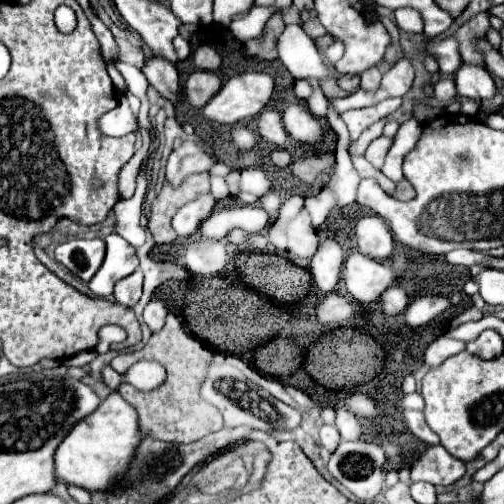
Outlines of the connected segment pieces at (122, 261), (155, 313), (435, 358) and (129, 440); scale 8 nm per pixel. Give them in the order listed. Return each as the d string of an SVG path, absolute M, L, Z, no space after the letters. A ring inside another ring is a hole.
M111 232L105 236L105 244L107 244L107 254L103 266L89 282L89 288L95 296L109 296L113 292L113 284L123 276L129 276L139 266L135 248L125 238L113 236Z
M151 300L147 306L145 306L145 312L143 312L143 320L145 324L149 326L151 332L159 332L165 324L165 316L167 316L167 308L161 300Z
M437 338L427 350L425 350L425 356L423 356L423 364L429 366L429 368L435 368L435 366L441 366L445 358L457 354L465 350L465 342L459 342L459 340L451 340L451 338Z
M119 392L109 394L101 400L99 408L79 420L71 432L63 438L63 442L55 450L55 472L63 482L79 484L87 490L107 488L113 478L119 480L133 458L133 452L141 440L141 432L137 428L137 412L131 404L127 404Z

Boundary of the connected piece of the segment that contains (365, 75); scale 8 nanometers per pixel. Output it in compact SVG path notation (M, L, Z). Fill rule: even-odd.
M371 66L365 72L361 72L361 86L367 88L367 90L375 88L379 84L379 80L381 80L381 72L379 72L377 66Z

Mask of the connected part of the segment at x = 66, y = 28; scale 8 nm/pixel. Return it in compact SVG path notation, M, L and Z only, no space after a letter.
M61 5L57 8L54 14L54 20L58 30L63 33L71 33L77 25L74 11L66 5Z

